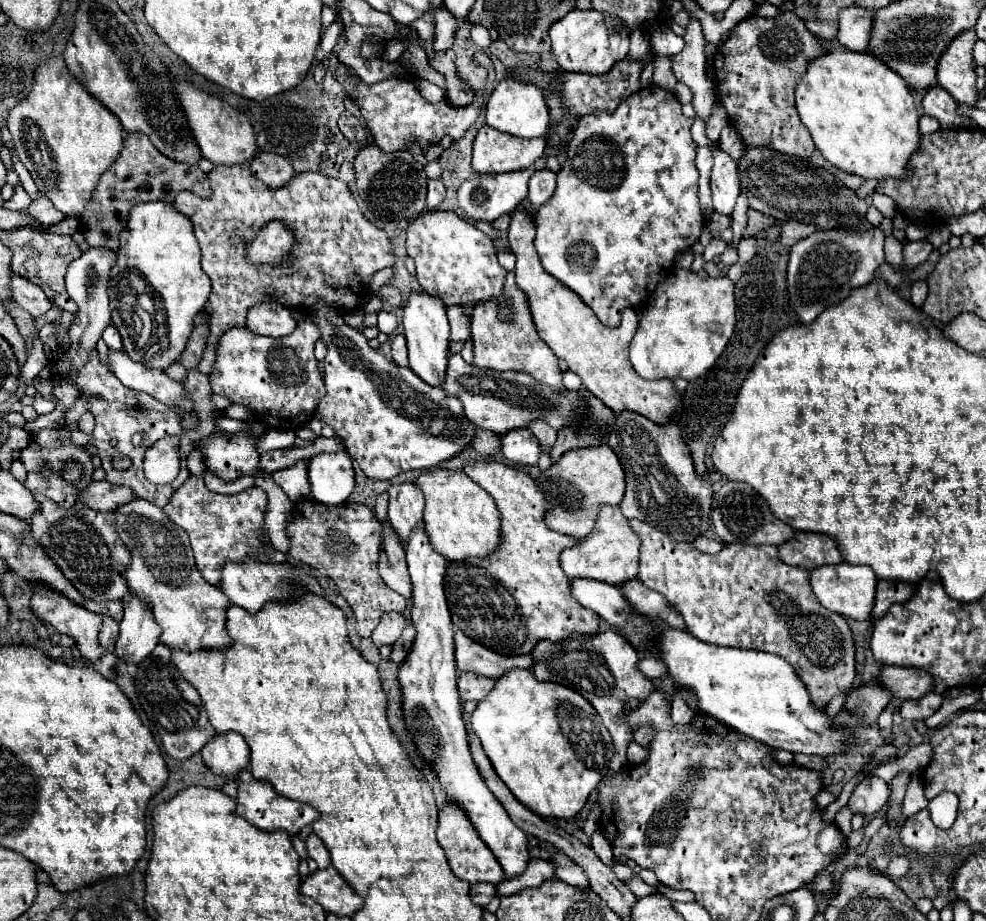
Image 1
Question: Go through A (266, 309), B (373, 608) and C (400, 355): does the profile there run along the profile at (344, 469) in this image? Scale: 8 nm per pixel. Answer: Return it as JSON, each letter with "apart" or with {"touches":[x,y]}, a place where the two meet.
{"A":"apart","B":{"touches":[326,504]},"C":"apart"}

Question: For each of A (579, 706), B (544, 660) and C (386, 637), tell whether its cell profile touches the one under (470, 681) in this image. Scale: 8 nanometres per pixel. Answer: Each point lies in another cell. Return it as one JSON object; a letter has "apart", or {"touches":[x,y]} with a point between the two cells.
{"A":{"touches":[488,692]},"B":"apart","C":"apart"}

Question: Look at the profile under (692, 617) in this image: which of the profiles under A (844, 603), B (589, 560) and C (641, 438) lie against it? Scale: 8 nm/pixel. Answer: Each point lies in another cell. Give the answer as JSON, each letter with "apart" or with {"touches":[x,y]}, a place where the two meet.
{"A":{"touches":[820,602]},"B":{"touches":[639,545]},"C":{"touches":[660,530]}}

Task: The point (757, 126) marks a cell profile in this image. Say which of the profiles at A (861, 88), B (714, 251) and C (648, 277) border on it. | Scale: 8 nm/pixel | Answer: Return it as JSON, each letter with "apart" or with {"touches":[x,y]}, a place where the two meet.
{"A":{"touches":[795,100]},"B":"apart","C":"apart"}

